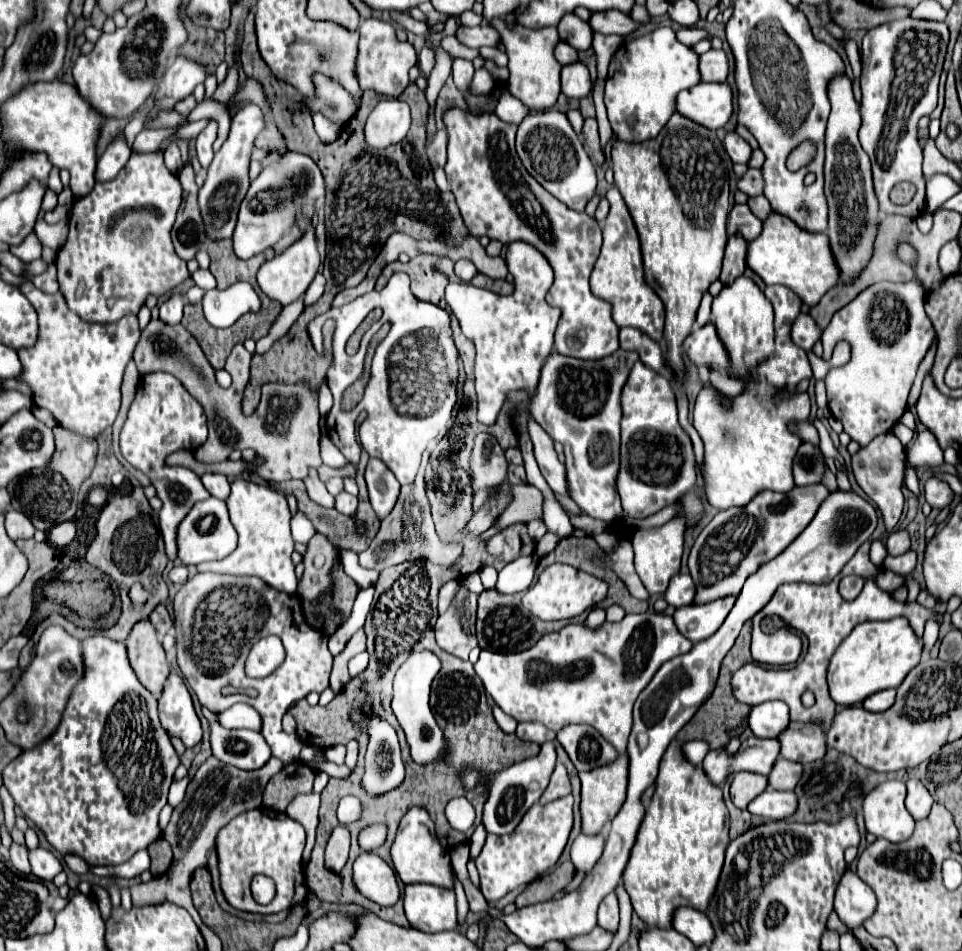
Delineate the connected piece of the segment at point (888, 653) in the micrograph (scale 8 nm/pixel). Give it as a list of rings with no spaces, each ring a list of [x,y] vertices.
[[[899,616],[885,622],[863,622],[843,640],[841,648],[833,654],[833,660],[829,664],[829,692],[831,698],[841,706],[853,706],[861,704],[867,696],[897,688],[911,668],[915,668],[921,662],[921,638],[911,628],[909,620]]]

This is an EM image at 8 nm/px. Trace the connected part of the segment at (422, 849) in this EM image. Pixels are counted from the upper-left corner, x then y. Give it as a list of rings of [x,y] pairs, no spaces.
[[[419,806],[411,808],[409,814],[403,816],[401,826],[397,830],[397,838],[391,846],[393,868],[405,884],[433,884],[433,886],[453,890],[455,876],[453,876],[453,868],[451,868],[451,858],[445,852],[445,848],[441,846],[431,824],[435,824],[433,818],[429,816],[429,812],[425,808],[419,808]]]

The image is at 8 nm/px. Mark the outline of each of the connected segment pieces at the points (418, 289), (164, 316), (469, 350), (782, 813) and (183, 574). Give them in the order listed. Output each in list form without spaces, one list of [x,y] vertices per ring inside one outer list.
[[[419,254],[409,264],[401,264],[401,262],[387,264],[381,276],[377,278],[375,290],[381,290],[391,278],[391,274],[395,274],[397,270],[409,274],[411,290],[417,298],[433,302],[441,308],[449,308],[445,300],[445,288],[449,282],[453,282],[453,276],[455,276],[451,258],[437,256],[437,254]]]
[[[173,294],[167,302],[163,302],[161,306],[159,306],[159,316],[161,316],[161,320],[165,322],[165,324],[171,324],[171,326],[175,326],[175,324],[179,324],[181,322],[181,318],[183,318],[183,298],[179,296],[179,294]]]
[[[459,326],[453,328],[453,334],[455,334],[455,344],[457,344],[457,348],[459,348],[459,354],[461,354],[461,362],[463,362],[463,366],[473,366],[473,358],[475,358],[473,342],[471,342],[467,336],[463,336],[463,332],[461,332]]]
[[[765,790],[761,796],[757,796],[747,806],[747,810],[765,820],[781,820],[781,818],[789,818],[797,812],[797,802],[799,800],[797,800],[795,792]]]
[[[175,564],[175,566],[171,568],[171,572],[169,572],[169,580],[171,580],[173,584],[185,584],[187,578],[189,578],[189,570],[187,570],[187,566],[183,566],[183,564]]]

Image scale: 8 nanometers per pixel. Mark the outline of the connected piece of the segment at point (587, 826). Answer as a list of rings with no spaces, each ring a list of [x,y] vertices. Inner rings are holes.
[[[619,756],[617,762],[607,768],[595,768],[593,772],[579,772],[581,778],[581,830],[587,836],[601,832],[607,820],[613,820],[625,802],[627,790],[627,756]]]

